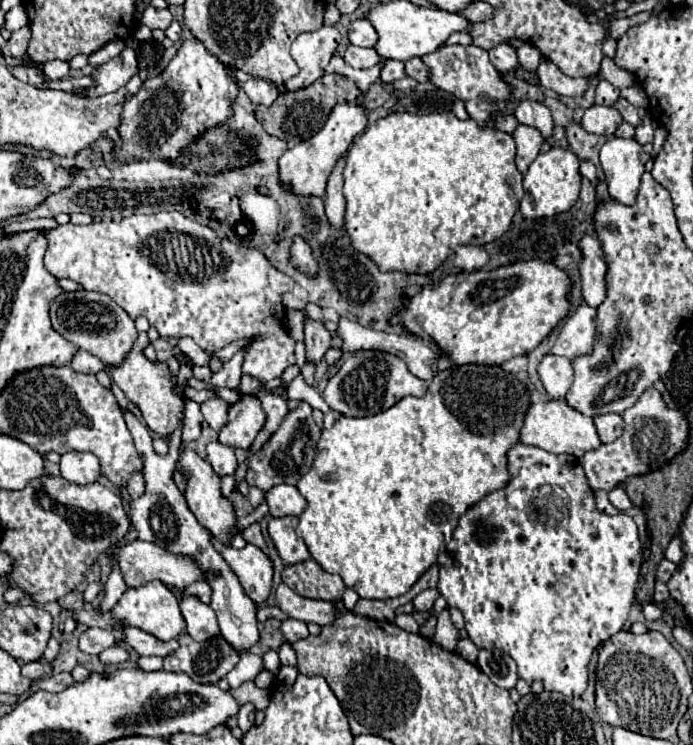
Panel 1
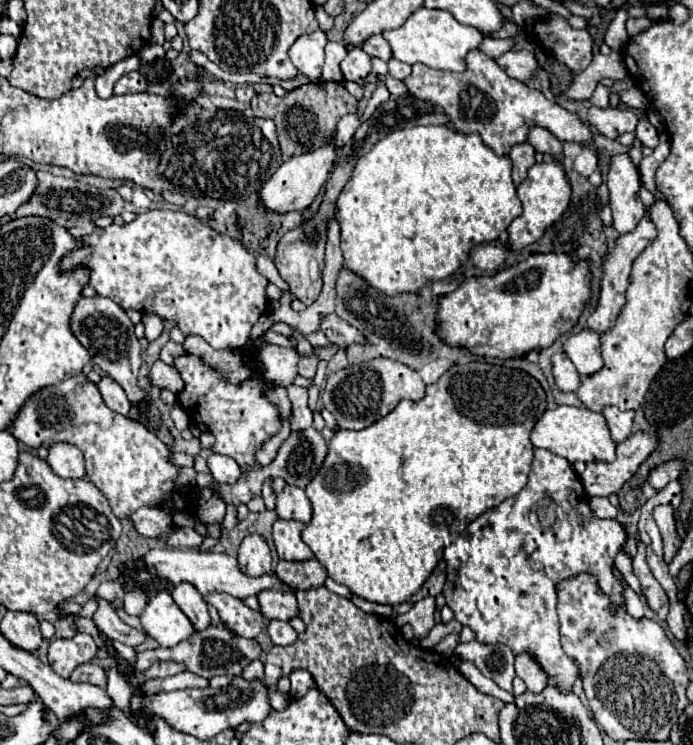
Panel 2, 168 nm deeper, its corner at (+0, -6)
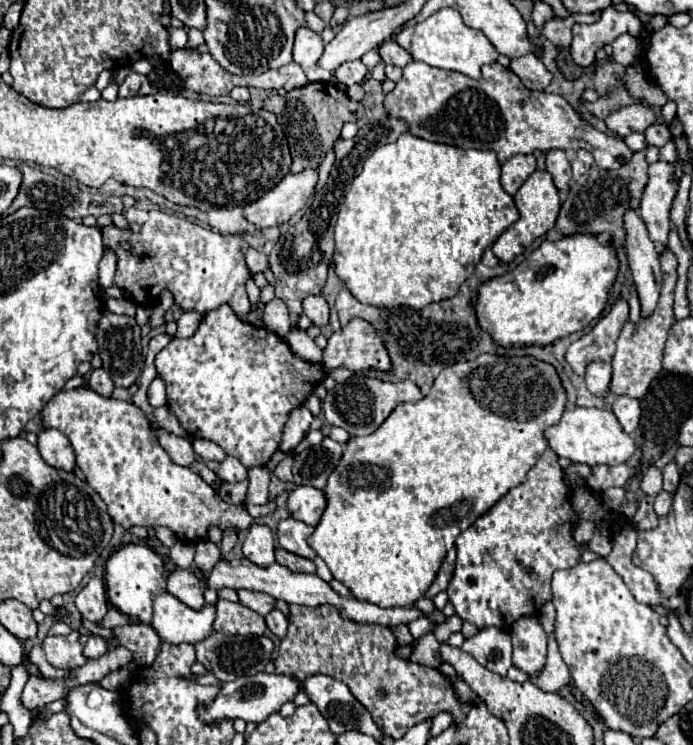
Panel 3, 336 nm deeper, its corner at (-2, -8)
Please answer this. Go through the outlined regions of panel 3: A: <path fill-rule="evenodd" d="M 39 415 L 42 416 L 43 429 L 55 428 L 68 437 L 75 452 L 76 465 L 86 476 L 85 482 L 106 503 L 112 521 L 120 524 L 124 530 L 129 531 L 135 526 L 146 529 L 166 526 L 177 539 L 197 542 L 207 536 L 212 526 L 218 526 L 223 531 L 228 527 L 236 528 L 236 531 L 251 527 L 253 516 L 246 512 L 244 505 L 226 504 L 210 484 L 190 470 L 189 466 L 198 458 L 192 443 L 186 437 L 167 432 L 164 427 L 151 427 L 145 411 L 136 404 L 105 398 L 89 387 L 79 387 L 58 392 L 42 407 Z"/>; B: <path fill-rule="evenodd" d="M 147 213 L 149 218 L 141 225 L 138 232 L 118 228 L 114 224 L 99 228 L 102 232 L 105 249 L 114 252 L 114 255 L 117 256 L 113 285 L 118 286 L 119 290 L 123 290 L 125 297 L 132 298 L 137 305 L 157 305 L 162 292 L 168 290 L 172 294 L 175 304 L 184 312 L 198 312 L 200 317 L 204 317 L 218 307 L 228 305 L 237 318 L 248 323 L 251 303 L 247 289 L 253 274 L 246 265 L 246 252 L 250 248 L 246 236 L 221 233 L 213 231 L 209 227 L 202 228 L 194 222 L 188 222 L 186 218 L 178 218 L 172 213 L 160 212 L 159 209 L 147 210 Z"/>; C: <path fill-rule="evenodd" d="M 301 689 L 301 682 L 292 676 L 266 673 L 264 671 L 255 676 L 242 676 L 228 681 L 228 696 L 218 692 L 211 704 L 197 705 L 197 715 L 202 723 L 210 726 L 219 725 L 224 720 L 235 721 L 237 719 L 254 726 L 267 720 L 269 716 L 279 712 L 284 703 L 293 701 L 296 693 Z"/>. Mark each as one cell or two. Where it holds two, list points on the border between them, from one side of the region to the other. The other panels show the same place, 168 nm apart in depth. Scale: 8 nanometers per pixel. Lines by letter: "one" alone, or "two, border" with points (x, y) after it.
A: two, border (152, 427), (153, 435), (166, 453), (180, 465), (188, 467)
B: one
C: one

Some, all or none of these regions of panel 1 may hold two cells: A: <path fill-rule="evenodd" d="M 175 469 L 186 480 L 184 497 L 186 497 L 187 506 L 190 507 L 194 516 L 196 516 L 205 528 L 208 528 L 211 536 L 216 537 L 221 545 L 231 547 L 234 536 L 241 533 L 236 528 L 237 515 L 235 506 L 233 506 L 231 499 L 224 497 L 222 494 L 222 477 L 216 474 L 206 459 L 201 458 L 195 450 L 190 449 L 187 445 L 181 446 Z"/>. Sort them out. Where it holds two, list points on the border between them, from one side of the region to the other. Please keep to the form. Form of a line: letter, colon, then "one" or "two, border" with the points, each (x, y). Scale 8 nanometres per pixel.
A: one

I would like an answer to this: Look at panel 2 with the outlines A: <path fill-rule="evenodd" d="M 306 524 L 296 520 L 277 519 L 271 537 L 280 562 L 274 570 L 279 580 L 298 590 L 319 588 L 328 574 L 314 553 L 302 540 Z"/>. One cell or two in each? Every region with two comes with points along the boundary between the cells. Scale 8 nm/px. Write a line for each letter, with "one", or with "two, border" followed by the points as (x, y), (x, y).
A: two, border (313, 557), (302, 560), (280, 559)

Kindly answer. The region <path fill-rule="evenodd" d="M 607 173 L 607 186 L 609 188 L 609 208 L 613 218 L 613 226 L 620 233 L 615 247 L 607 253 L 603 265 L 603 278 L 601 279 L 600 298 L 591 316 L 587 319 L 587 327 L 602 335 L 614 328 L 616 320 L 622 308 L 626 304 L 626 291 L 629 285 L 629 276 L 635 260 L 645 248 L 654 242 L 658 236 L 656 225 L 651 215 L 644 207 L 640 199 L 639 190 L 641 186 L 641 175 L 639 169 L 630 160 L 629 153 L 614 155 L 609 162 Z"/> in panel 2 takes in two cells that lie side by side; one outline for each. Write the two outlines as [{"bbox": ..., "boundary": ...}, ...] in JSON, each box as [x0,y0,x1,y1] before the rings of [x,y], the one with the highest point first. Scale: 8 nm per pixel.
[{"bbox":[607,153,646,235],"boundary":[[[629,153],[614,155],[609,162],[607,186],[613,226],[620,235],[632,232],[644,217],[646,207],[640,199],[641,175]]]},{"bbox":[587,211,658,335],"boundary":[[[645,211],[644,217],[636,228],[628,234],[623,234],[618,237],[615,247],[610,249],[607,253],[605,263],[603,265],[603,278],[601,279],[600,298],[598,305],[595,306],[591,316],[587,319],[587,327],[590,330],[596,331],[598,335],[602,335],[614,328],[616,320],[620,315],[622,308],[626,304],[626,291],[629,285],[629,276],[632,267],[634,267],[635,260],[645,248],[654,242],[657,238],[658,232],[654,221],[648,211]]]}]

